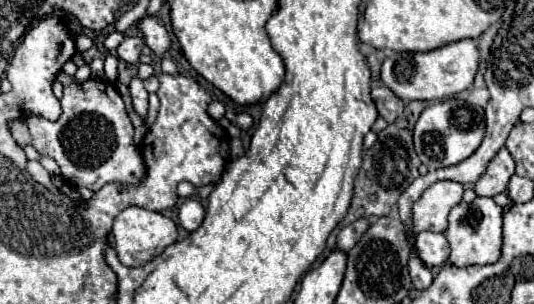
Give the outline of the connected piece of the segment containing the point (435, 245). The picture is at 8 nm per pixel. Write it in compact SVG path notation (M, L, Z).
M421 232L415 238L415 252L427 268L439 268L449 258L449 244L443 234Z

